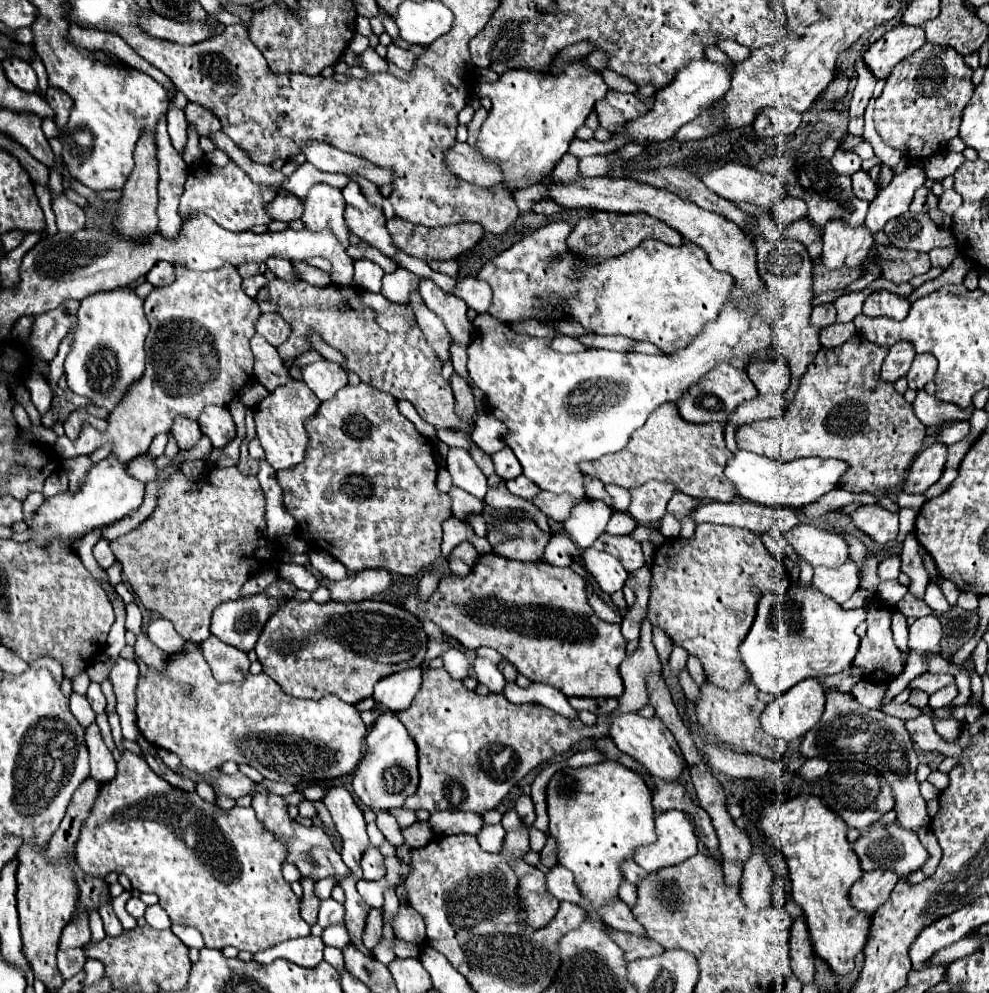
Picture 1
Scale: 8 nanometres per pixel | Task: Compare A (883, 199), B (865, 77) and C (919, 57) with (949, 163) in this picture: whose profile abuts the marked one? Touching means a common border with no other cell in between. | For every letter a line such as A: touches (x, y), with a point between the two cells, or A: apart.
A: touches (925, 172)
B: apart
C: touches (935, 154)

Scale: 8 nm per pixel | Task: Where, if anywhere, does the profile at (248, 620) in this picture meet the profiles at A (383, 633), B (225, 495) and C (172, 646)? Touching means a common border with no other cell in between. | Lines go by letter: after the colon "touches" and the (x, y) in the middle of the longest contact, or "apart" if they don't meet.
A: touches (265, 624)
B: touches (216, 606)
C: apart

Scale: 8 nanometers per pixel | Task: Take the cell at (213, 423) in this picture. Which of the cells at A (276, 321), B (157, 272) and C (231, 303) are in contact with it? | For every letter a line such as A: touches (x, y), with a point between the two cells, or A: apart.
A: apart
B: apart
C: touches (210, 404)

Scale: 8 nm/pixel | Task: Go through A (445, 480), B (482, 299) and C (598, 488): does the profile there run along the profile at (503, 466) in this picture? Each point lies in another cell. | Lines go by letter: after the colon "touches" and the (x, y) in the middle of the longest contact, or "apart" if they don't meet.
A: apart
B: apart
C: apart

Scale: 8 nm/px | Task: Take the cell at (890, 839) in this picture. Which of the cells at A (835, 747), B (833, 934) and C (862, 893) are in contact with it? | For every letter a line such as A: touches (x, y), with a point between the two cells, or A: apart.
A: touches (905, 828)
B: touches (857, 858)
C: touches (885, 869)

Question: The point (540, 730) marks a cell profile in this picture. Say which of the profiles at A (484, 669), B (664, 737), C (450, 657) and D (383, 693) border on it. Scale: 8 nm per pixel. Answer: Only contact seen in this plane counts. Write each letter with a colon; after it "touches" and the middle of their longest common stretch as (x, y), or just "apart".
A: touches (495, 693)
B: touches (608, 725)
C: touches (451, 675)
D: touches (415, 695)

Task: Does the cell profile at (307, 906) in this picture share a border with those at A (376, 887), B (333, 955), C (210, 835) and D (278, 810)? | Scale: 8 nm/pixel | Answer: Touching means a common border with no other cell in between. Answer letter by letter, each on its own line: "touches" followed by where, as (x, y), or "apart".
A: apart
B: apart
C: touches (301, 916)
D: touches (308, 878)

